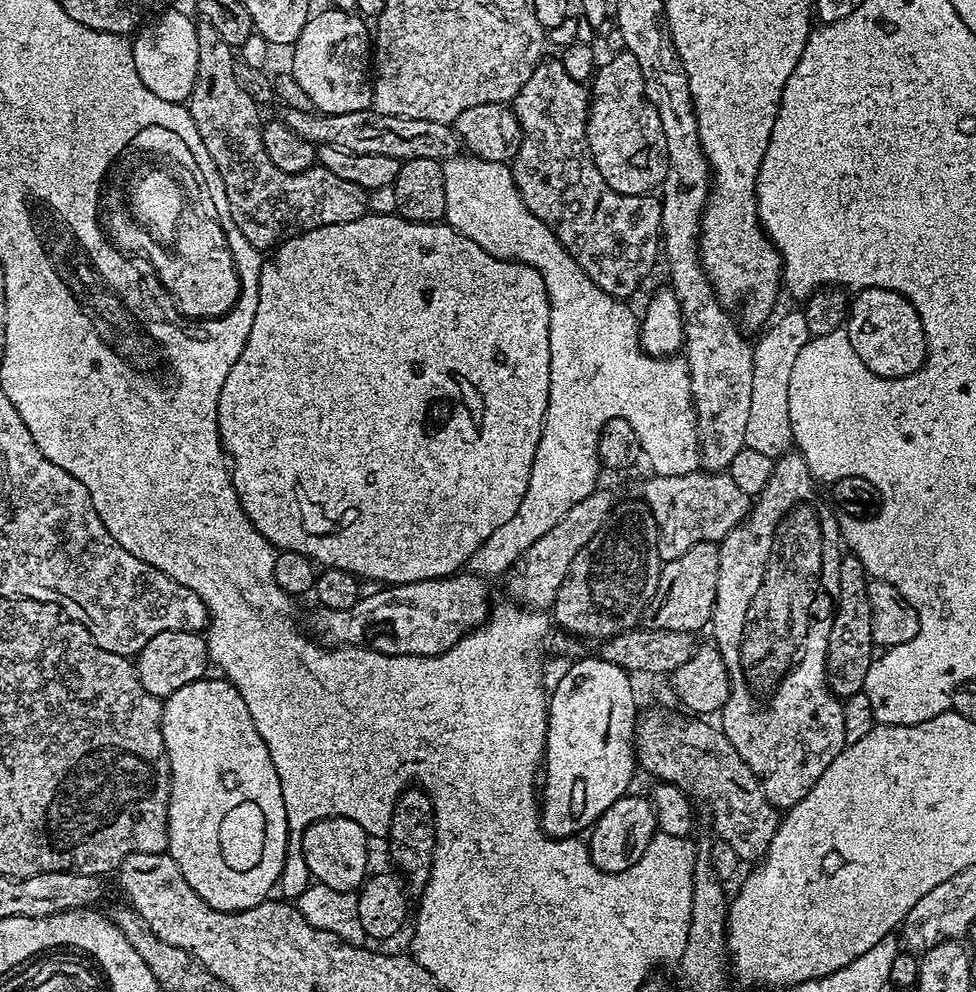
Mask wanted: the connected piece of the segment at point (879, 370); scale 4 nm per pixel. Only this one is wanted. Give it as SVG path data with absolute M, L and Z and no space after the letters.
M889 288L859 289L850 300L846 331L854 354L862 358L875 376L887 380L902 378L914 374L924 365L928 347L922 322L912 303Z

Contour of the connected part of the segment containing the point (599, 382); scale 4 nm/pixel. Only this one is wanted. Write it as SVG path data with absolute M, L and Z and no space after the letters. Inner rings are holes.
M457 154L447 161L446 183L448 185L446 223L455 232L460 232L466 238L470 238L470 242L482 246L482 250L486 250L491 256L498 257L499 260L516 260L520 264L534 266L534 270L538 270L538 274L542 274L542 282L546 282L546 294L550 302L550 390L548 391L548 405L546 406L546 414L544 415L544 429L540 435L538 450L534 454L534 466L530 470L530 482L526 486L526 494L522 498L522 506L518 506L518 514L514 514L514 518L510 518L510 522L498 526L498 530L494 530L494 534L490 534L490 538L486 538L486 542L482 542L482 546L473 554L470 561L471 571L481 578L500 575L500 577L503 577L511 569L512 565L524 555L524 551L527 548L534 546L534 542L538 542L538 538L542 538L542 534L546 534L546 530L550 530L564 517L566 510L570 510L570 506L578 506L578 502L582 502L582 498L586 498L592 492L597 491L596 475L602 472L602 465L599 456L596 454L596 447L598 446L598 438L600 437L602 426L610 420L616 420L616 388L620 388L620 392L624 392L624 388L640 388L640 392L644 392L644 388L664 388L664 384L644 384L644 380L672 380L672 376L676 376L677 359L653 358L647 355L644 349L640 347L639 326L633 323L632 316L624 311L624 308L621 307L621 302L616 301L605 292L602 308L592 308L592 306L588 308L588 302L584 302L584 304L574 302L574 298L572 298L572 276L581 276L584 271L580 269L578 262L574 262L574 258L565 250L564 245L558 242L558 238L553 232L529 210L526 202L522 202L522 198L516 190L516 183L512 177L511 167L508 164L479 160L471 154ZM648 368L664 368L664 372L668 372L668 376L648 376Z

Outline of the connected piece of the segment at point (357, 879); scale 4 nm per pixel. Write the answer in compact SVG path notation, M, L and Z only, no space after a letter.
M327 816L314 822L305 832L299 833L300 852L306 858L309 877L317 884L330 886L330 890L356 892L368 879L369 833L345 816Z

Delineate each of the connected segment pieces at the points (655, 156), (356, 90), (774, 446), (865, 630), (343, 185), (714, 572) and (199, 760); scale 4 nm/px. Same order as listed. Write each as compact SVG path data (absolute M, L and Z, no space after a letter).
M620 50L617 56L597 67L590 81L586 138L598 174L602 174L618 194L646 196L663 185L668 173L668 159L662 118L646 94L642 70L634 54Z
M331 6L325 12L309 15L302 34L296 39L293 50L292 77L306 90L313 109L329 116L350 114L372 108L372 80L370 79L370 28L365 17L356 12L343 12Z
M792 310L775 320L753 343L753 375L750 378L749 417L746 422L744 445L760 454L778 458L792 446L789 420L789 384L791 367L798 353L811 339L809 326L802 310Z
M851 554L841 555L838 566L836 607L832 613L832 625L828 635L828 649L824 663L824 674L828 677L828 688L837 698L859 697L863 693L866 670L870 670L874 659L868 582L869 577L866 575L859 558Z
M200 22L196 30L197 74L186 107L220 176L228 213L246 242L261 250L272 250L303 232L354 222L366 215L369 193L362 186L345 182L338 174L330 174L330 170L319 166L298 174L286 174L266 158L260 134L261 109L236 81L233 45L226 43L214 26Z
M713 541L698 542L678 558L667 561L660 572L660 581L655 581L656 609L652 612L651 627L669 628L675 632L699 633L699 628L712 618L712 606L716 601L718 584L719 547Z
M205 678L190 682L190 686L182 686L182 690L174 690L163 701L162 710L162 742L166 746L168 765L172 775L170 786L170 802L168 803L168 850L167 855L174 858L178 870L182 870L182 878L190 882L194 894L202 898L214 910L223 912L245 912L258 906L263 900L273 895L274 889L280 883L282 866L288 853L290 833L286 818L286 802L282 798L282 782L278 778L278 770L274 770L274 762L270 762L270 750L266 750L266 742L262 742L262 734L258 734L258 726L254 726L254 718L250 718L250 706L242 702L242 694L230 681L217 678Z

